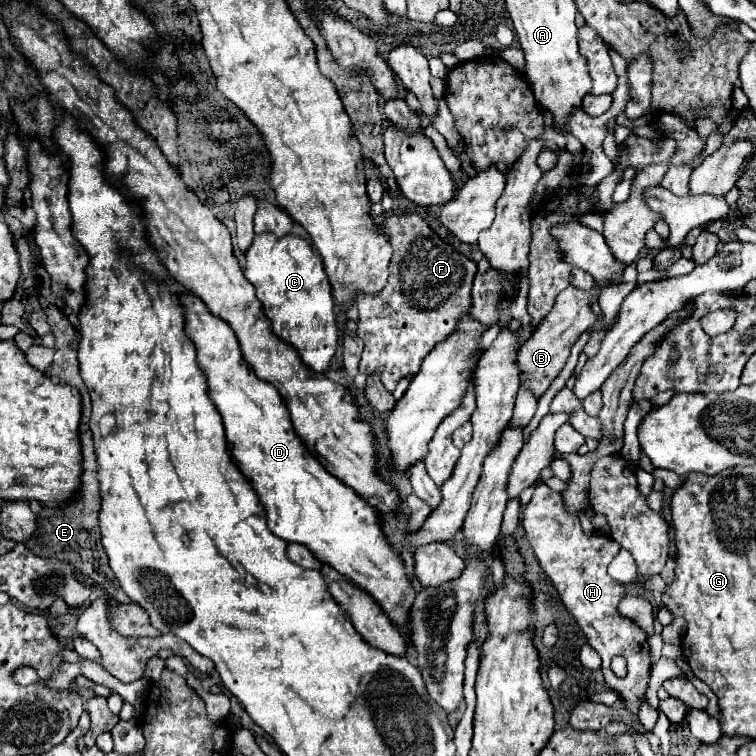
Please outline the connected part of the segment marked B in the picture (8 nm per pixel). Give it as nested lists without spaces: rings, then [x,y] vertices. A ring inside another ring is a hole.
[[[568,286],[568,290],[564,290],[556,298],[556,304],[554,304],[552,312],[538,324],[534,334],[520,348],[520,352],[518,352],[520,386],[534,392],[536,398],[540,398],[548,390],[550,382],[564,368],[564,364],[570,356],[570,348],[576,342],[576,338],[598,320],[598,316],[590,310],[590,304],[596,302],[596,298],[598,298],[598,294],[580,292],[574,286]]]

